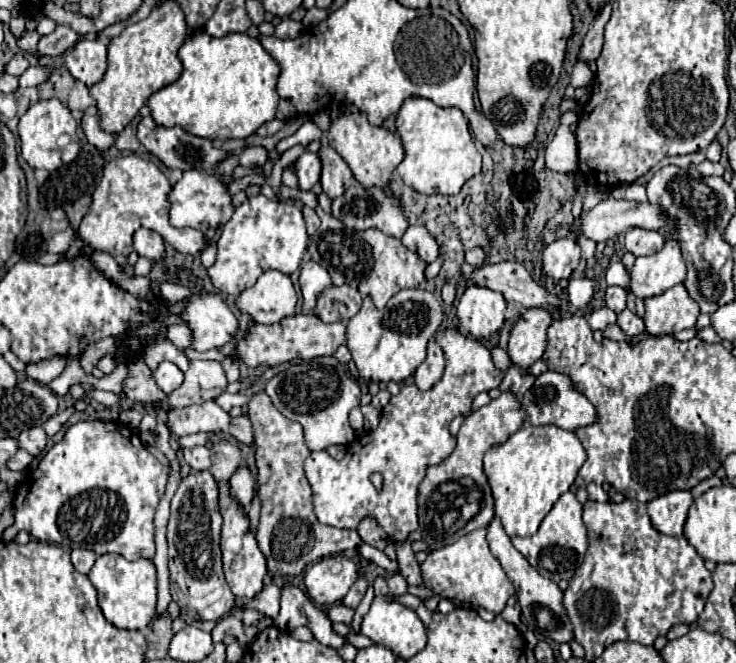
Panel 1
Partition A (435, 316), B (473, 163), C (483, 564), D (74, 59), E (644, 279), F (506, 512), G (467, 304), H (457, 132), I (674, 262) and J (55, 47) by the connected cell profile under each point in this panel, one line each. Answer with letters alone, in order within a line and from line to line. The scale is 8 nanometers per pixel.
A
B H
C
D
E I
F
G
J

